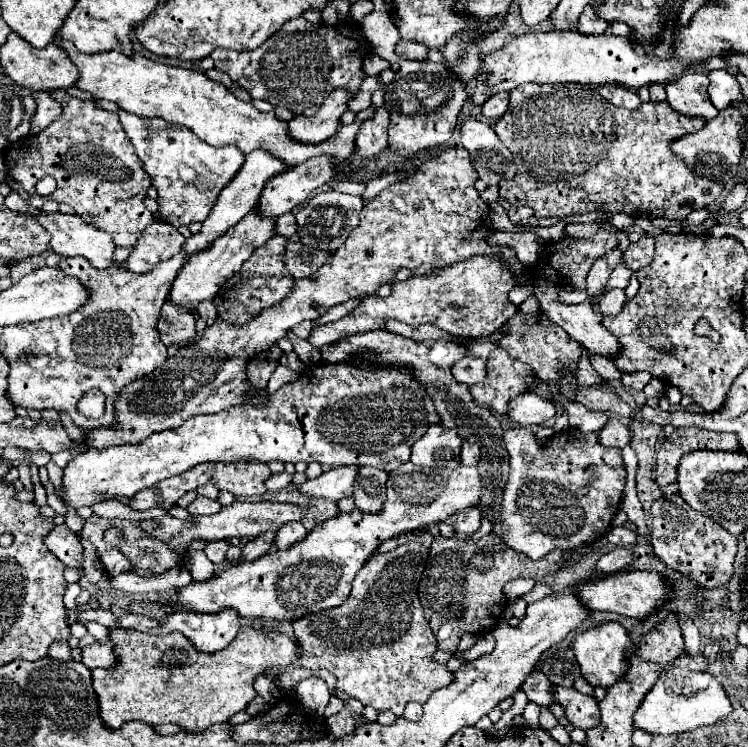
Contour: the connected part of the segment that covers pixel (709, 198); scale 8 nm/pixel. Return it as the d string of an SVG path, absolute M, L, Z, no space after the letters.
M524 84L510 90L506 114L494 124L498 138L510 148L518 174L514 180L500 182L500 198L512 206L530 206L534 216L586 214L594 204L604 204L610 212L632 216L684 220L690 212L712 206L722 194L720 182L696 176L686 162L670 150L670 140L698 132L706 124L700 116L682 116L668 102L644 102L636 110L608 104L594 86L580 84Z

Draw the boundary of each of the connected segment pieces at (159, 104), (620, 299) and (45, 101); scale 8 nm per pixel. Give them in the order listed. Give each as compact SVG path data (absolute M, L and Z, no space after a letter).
M56 40L54 44L64 48L68 58L76 64L80 72L80 84L76 86L80 90L86 90L94 94L96 98L116 102L126 112L132 112L142 118L162 118L170 124L186 126L210 146L232 144L232 146L238 146L244 154L250 154L256 148L266 150L274 158L282 160L286 168L294 168L306 162L308 158L328 156L332 160L336 174L350 176L350 174L358 174L360 170L358 166L352 164L352 154L354 154L356 134L360 130L361 123L372 117L376 111L372 105L358 112L350 126L340 126L336 136L330 136L328 140L320 144L304 144L290 136L288 122L278 120L274 112L260 112L252 104L240 102L224 84L212 82L200 70L160 64L140 54L134 54L134 58L126 58L122 52L116 52L116 50L102 52L102 54L82 54L76 50L74 44L68 44L68 40Z
M612 288L612 290L608 290L608 292L604 294L604 298L600 300L598 310L600 310L600 314L604 314L604 316L616 316L616 314L620 314L620 310L624 308L624 302L626 302L624 290Z
M32 92L30 96L36 100L36 106L38 106L36 116L32 120L32 128L30 128L30 132L36 134L42 128L46 128L60 114L60 106L52 100L52 96L48 92Z

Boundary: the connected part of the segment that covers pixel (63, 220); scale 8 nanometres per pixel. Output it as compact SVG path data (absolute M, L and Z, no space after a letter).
M52 212L52 214L38 214L34 216L52 236L50 246L60 256L82 256L94 268L108 268L112 266L112 236L106 232L86 224L80 216Z

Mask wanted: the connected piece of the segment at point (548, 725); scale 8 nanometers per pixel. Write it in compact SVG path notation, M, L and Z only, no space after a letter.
M544 706L544 708L540 708L539 724L542 726L542 729L550 731L558 725L558 720L556 720L556 718L548 712L548 708Z

